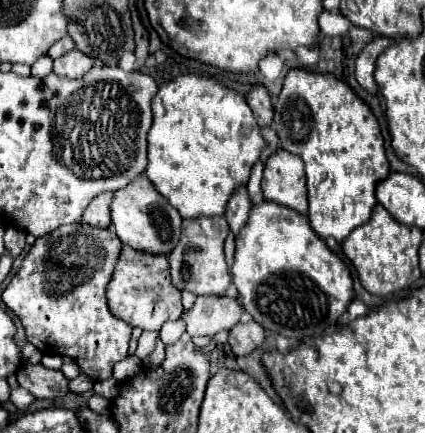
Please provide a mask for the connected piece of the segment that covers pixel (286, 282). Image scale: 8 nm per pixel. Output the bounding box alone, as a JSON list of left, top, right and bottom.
[232,201,354,343]

